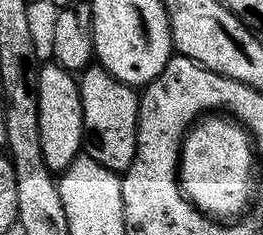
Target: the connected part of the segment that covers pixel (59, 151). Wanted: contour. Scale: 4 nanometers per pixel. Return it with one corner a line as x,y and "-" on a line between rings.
46,62
38,70
39,138
44,162
54,174
65,172
84,148
80,90
75,73

